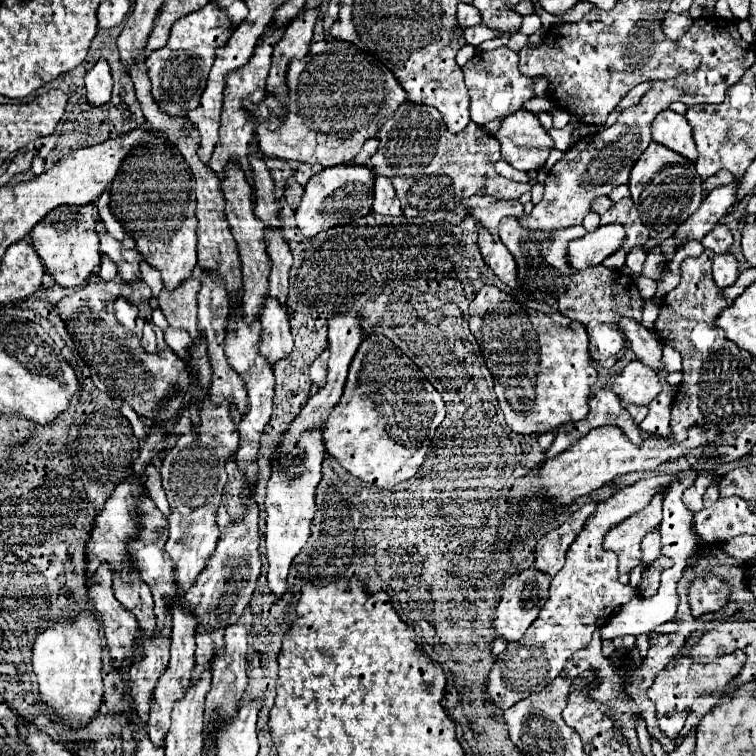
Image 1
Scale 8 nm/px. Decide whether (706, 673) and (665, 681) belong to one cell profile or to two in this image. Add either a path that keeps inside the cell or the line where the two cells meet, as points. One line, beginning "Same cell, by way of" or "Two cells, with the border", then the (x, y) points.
Same cell, by way of (681, 678)

